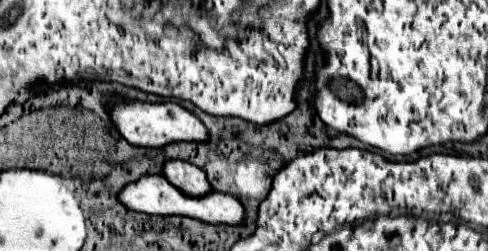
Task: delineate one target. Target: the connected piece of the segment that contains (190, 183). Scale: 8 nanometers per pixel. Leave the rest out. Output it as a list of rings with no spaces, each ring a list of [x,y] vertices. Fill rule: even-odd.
[[[167,160],[163,164],[163,176],[189,196],[201,196],[211,190],[205,172],[185,160]]]

